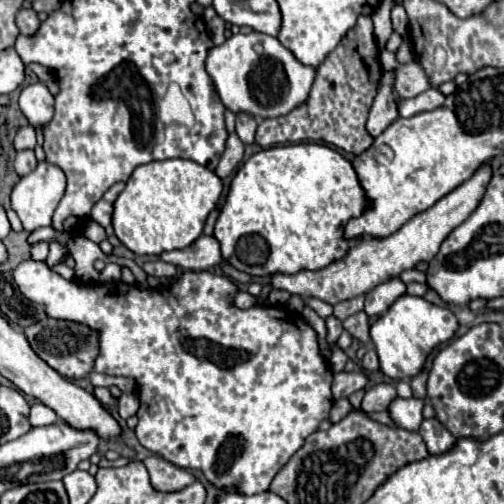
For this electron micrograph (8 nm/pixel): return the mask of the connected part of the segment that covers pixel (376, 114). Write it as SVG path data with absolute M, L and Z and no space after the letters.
M383 70L379 78L379 90L369 112L369 120L367 120L367 130L371 132L371 136L379 136L391 122L399 118L397 96L393 92L393 84L395 84L395 72Z

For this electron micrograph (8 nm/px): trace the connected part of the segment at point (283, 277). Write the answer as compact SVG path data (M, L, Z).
M481 166L467 182L451 190L447 196L437 200L431 208L415 214L403 228L397 232L385 236L385 238L361 238L343 260L337 260L329 264L323 270L301 270L297 274L275 274L271 276L273 288L287 290L289 294L301 294L301 296L313 296L329 304L337 304L349 298L355 298L359 294L365 294L373 290L377 284L383 284L395 276L399 276L405 270L415 268L419 262L429 262L437 252L441 242L447 238L447 234L457 228L467 216L477 208L479 200L483 198L483 192L491 180L489 166Z

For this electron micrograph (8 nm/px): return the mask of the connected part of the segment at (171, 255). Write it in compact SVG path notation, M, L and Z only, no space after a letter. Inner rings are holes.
M201 234L191 246L187 246L183 250L163 252L161 260L171 262L171 264L179 266L181 270L207 270L207 268L213 268L213 266L225 262L225 258L221 256L217 238L207 236L207 234Z

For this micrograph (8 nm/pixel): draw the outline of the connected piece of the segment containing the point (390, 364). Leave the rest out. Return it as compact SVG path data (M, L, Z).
M401 296L397 302L371 326L371 340L375 344L381 372L393 380L413 378L423 370L431 350L447 342L457 332L457 318L449 308L435 306L419 296Z

